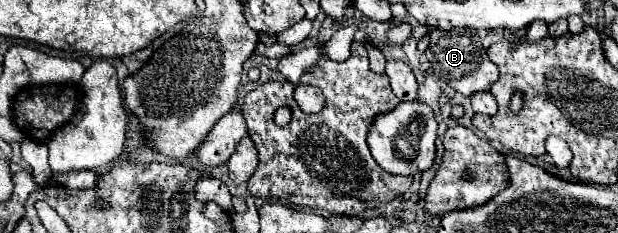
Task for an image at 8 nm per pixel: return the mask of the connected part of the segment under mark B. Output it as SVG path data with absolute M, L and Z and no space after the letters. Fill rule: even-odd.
M457 28L457 30L449 30L449 32L433 30L431 42L425 50L425 56L431 62L433 72L465 96L471 96L473 92L489 90L491 84L497 82L497 78L499 78L497 66L489 60L489 54L481 44L473 44L473 36L477 36L477 34L473 34L465 28Z

